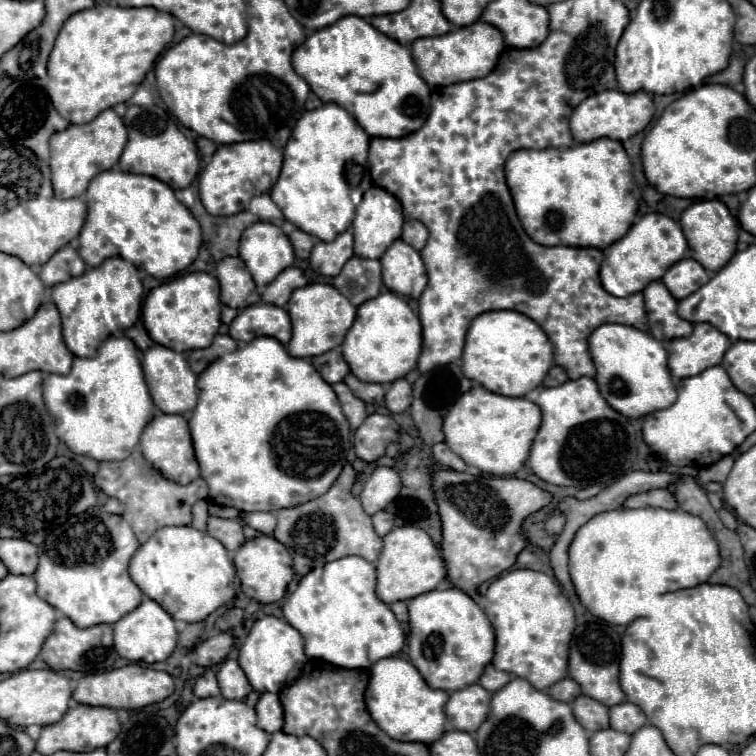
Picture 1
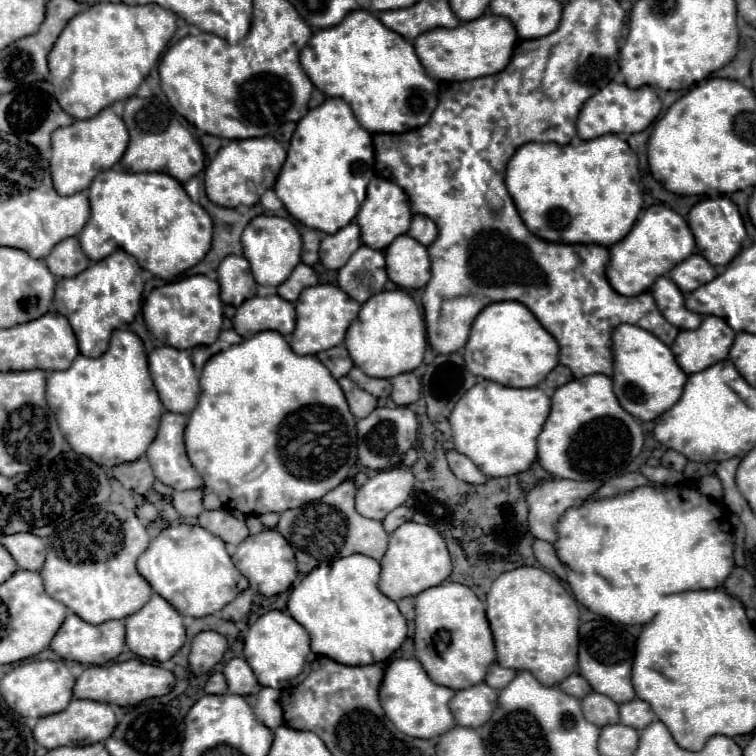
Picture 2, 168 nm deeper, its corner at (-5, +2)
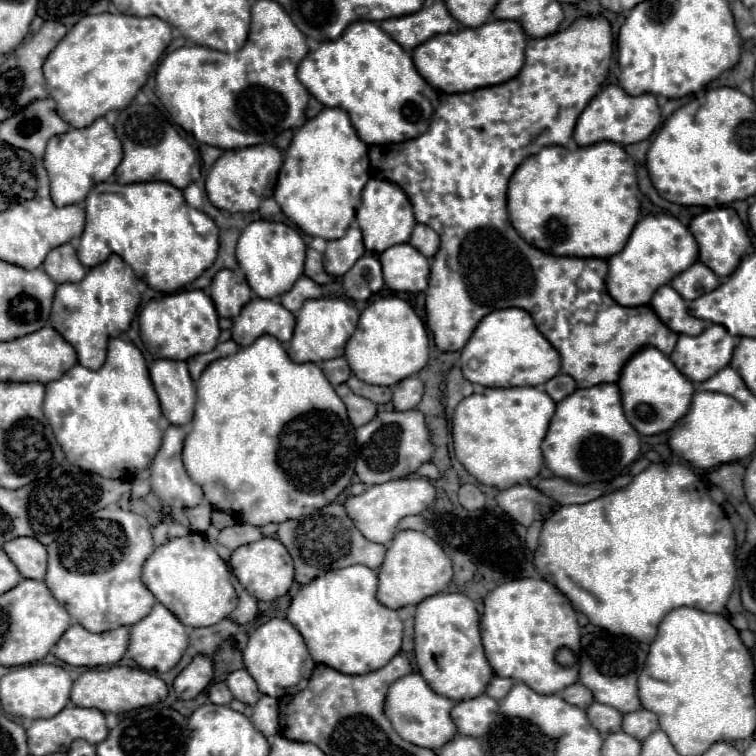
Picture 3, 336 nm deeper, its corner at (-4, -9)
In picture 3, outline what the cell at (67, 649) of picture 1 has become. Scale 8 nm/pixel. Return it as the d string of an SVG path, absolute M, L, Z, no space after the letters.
M71 625L53 647L53 655L75 667L115 665L125 655L127 643L127 627L95 635L81 625Z

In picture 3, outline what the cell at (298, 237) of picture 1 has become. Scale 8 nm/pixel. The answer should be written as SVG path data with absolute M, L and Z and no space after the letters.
M309 247L309 249L307 249L307 259L305 259L305 275L307 275L309 279L313 279L315 283L319 283L319 285L333 281L333 277L325 273L321 261L323 261L323 255L321 255L319 251L315 251L315 249Z

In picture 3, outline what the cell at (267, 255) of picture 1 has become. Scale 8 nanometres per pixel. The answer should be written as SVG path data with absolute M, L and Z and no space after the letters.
M253 221L249 223L237 243L237 261L247 277L249 287L261 299L273 299L287 293L293 283L303 275L305 263L305 243L301 235L285 223L273 221Z

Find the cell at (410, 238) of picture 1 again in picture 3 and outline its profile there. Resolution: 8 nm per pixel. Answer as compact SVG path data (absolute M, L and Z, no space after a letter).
M417 223L415 229L413 229L413 233L411 233L409 243L411 243L419 253L423 253L425 257L433 257L433 255L437 253L437 249L439 249L439 235L437 235L431 227Z

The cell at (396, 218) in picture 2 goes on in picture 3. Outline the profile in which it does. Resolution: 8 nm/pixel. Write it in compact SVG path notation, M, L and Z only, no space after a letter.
M369 179L369 183L363 189L361 205L357 209L357 225L363 233L363 243L369 253L381 255L387 251L387 247L407 243L411 237L411 231L415 227L415 217L413 217L413 207L407 199L407 195L391 181L383 179Z

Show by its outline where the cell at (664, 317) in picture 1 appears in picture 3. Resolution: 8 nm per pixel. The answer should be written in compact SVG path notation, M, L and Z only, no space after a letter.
M669 285L659 287L651 299L651 307L659 319L663 319L663 323L667 323L667 327L671 327L675 333L699 335L705 329L705 321L691 317L683 297Z

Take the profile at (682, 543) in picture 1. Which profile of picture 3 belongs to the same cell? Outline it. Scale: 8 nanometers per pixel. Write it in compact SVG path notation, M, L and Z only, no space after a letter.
M653 463L633 477L627 487L605 493L585 505L565 505L547 519L539 535L535 565L593 625L651 643L659 621L675 607L685 605L709 613L725 613L735 585L735 535L725 511L711 501L707 483L699 475L683 465Z

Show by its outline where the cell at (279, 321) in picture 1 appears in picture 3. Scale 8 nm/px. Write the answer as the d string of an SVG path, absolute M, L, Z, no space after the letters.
M253 299L233 319L233 341L241 347L251 345L261 335L273 335L279 341L289 341L293 335L295 317L283 305L269 299Z

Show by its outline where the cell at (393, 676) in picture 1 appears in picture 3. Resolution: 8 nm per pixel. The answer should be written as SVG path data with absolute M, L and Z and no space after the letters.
M409 673L401 679L397 679L387 693L385 701L385 715L399 733L401 739L407 743L413 743L417 747L427 747L427 749L439 749L447 741L455 737L455 723L451 721L449 713L451 707L455 705L453 699L447 699L443 695L437 695L419 673Z

